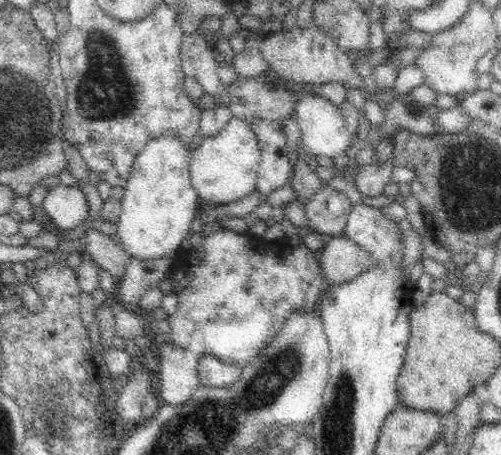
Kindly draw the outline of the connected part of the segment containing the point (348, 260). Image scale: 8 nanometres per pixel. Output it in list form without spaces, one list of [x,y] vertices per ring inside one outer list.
[[[345,236],[327,238],[318,257],[321,274],[329,287],[350,282],[372,266],[372,257],[366,250]]]

